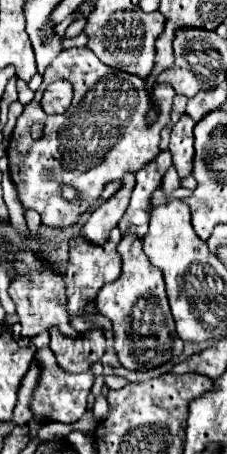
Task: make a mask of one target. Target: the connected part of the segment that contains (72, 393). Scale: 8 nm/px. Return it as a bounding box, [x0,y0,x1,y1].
[32,346,94,424]

